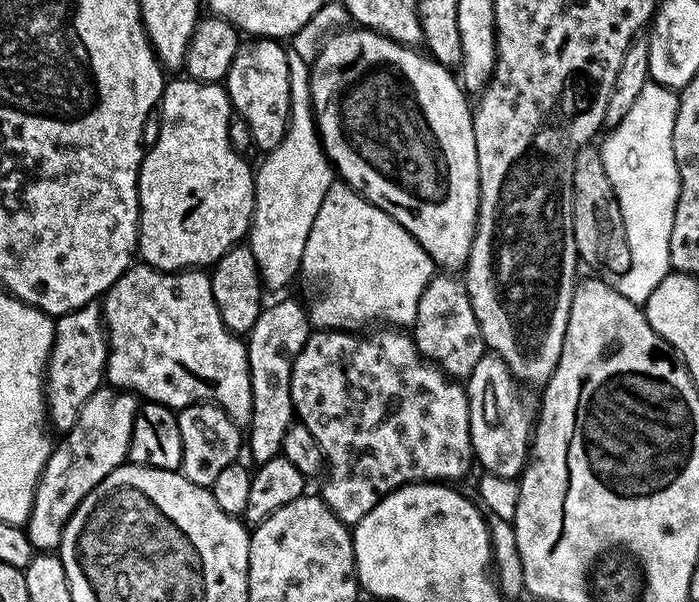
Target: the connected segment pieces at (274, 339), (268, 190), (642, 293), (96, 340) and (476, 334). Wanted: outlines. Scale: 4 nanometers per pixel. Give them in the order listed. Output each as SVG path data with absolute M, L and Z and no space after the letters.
M280 300L277 304L270 304L261 311L258 322L254 322L251 332L246 336L252 391L252 417L246 429L246 448L247 451L248 448L252 451L257 465L270 462L270 458L281 455L288 429L294 423L290 374L294 358L298 358L310 335L310 325L303 303Z
M291 48L286 54L291 100L288 128L282 142L263 157L264 162L255 171L255 210L246 237L246 243L258 262L261 285L270 292L286 287L295 275L301 273L302 254L315 215L326 198L326 191L334 183L334 169L316 129L309 88L310 66Z
M649 82L642 86L642 94L638 94L634 106L630 106L630 114L599 145L614 204L620 207L624 236L628 239L628 272L621 274L614 287L623 299L641 306L672 268L670 230L674 230L674 210L680 193L680 175L672 145L677 103L678 96L673 89Z
M96 302L68 312L65 316L55 317L54 323L56 337L48 355L46 369L46 404L50 409L51 427L53 424L60 434L67 434L74 426L74 422L78 422L78 414L82 410L82 406L86 406L88 399L105 383L108 367L108 338L104 330L104 313L101 305Z
M436 274L422 290L422 298L418 298L418 314L415 324L411 325L410 335L416 343L416 349L420 355L430 364L435 364L445 376L463 381L478 366L478 362L486 354L482 330L478 318L474 318L474 310L470 306L468 290L459 279L456 280L452 274Z

